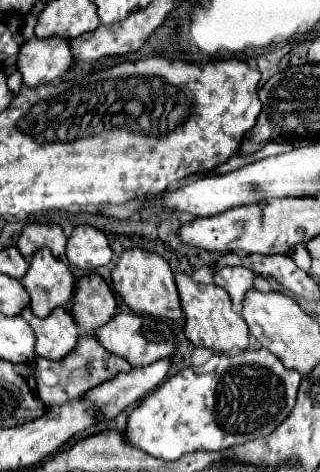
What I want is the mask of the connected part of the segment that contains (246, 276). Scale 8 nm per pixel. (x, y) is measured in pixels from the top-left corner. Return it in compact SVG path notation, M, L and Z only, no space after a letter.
M234 266L234 268L222 268L218 274L214 274L214 284L224 288L230 298L236 312L242 312L242 304L248 290L254 290L254 278L256 274L248 268Z

